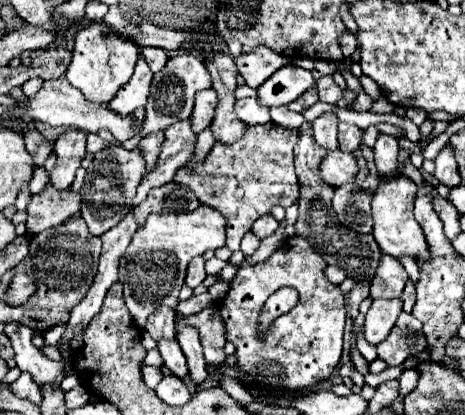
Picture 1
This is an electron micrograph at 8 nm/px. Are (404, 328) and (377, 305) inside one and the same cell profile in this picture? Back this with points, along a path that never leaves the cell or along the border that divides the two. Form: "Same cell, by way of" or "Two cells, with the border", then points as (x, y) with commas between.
Two cells, with the border (376, 346), (378, 344), (381, 344), (388, 337), (388, 334), (390, 334), (393, 325), (396, 323), (396, 320), (398, 319), (398, 316), (403, 311)

